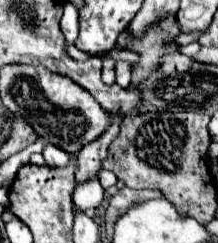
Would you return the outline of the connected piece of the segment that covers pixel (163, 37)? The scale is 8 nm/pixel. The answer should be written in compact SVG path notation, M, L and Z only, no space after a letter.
M169 16L169 20L163 20L161 24L153 24L153 28L149 28L149 32L145 34L145 40L129 40L129 32L121 32L117 46L125 48L125 44L129 44L129 50L141 54L141 62L133 68L133 80L129 86L131 90L135 90L137 80L145 80L145 76L149 76L149 72L157 68L157 60L161 56L177 52L177 46L171 42L171 38L177 34L179 32L175 16Z

